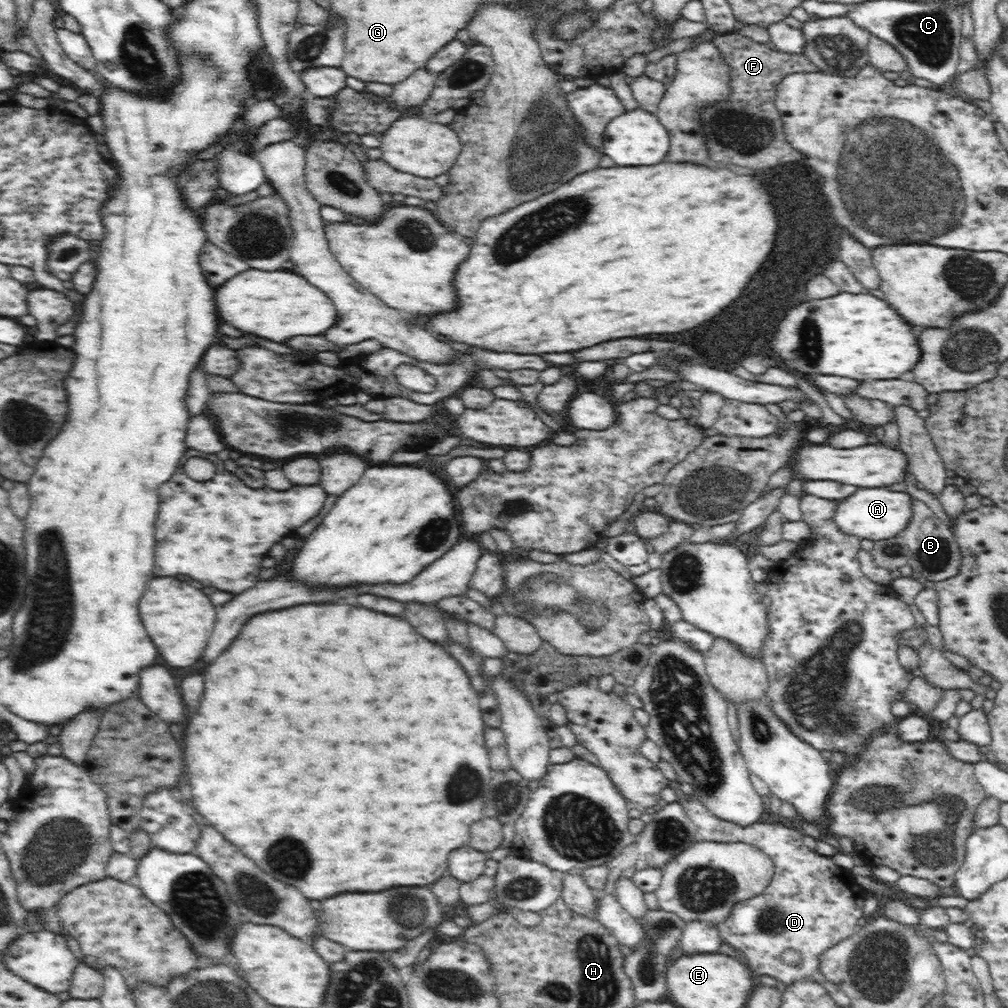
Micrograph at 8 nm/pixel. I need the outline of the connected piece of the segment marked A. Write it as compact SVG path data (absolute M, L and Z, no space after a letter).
M886 487L859 488L853 495L838 502L834 510L834 524L838 530L860 539L887 540L906 530L914 516L913 500L906 491L892 491Z

